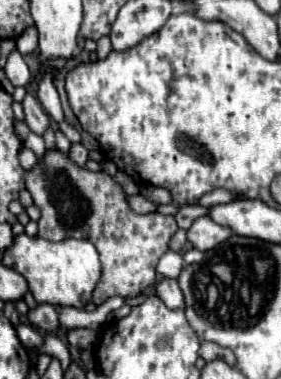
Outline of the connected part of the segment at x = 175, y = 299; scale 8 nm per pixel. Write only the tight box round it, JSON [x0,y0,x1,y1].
[157,279,185,309]

